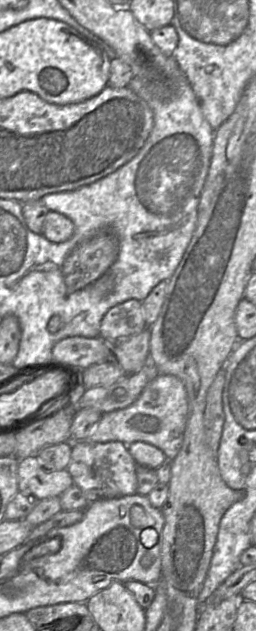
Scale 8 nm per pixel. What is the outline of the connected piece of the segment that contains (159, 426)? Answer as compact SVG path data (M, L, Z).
M159 374L143 389L138 399L124 409L102 414L100 421L93 429L90 436L83 441L104 443L120 441L129 445L136 441L147 442L164 452L167 458L173 460L181 449L184 431L188 417L188 397L184 383L174 375Z

